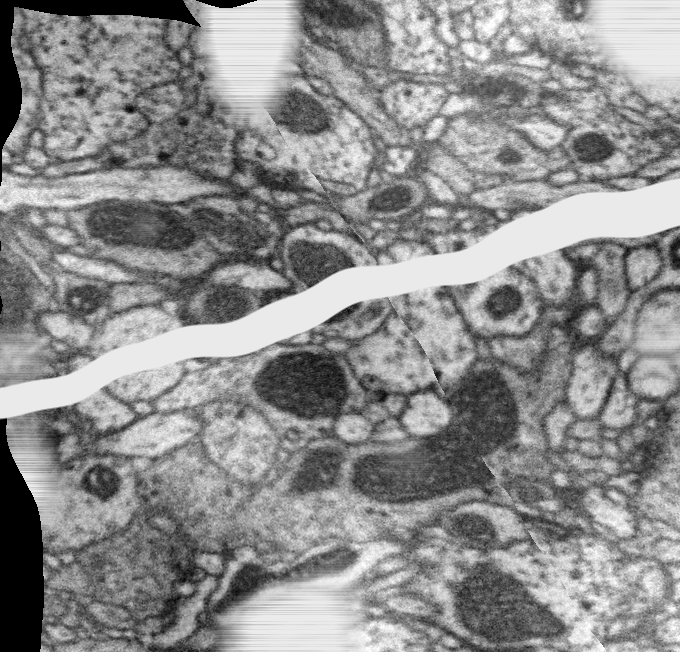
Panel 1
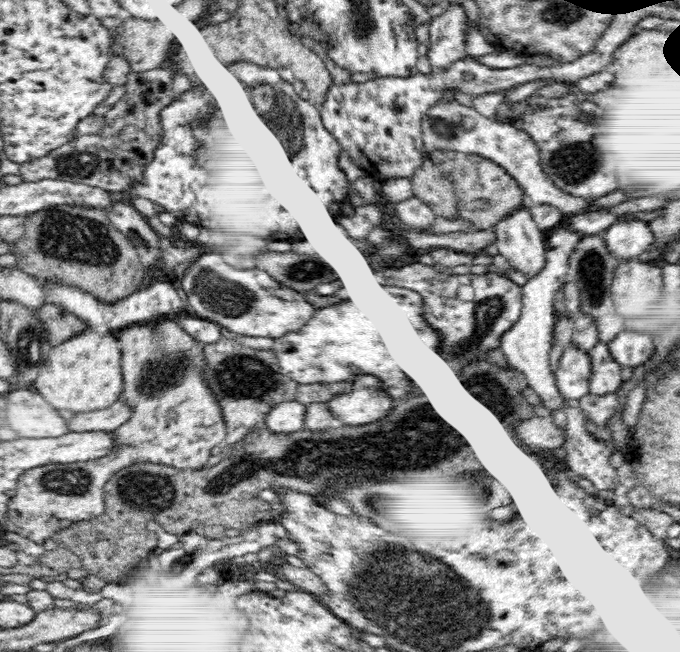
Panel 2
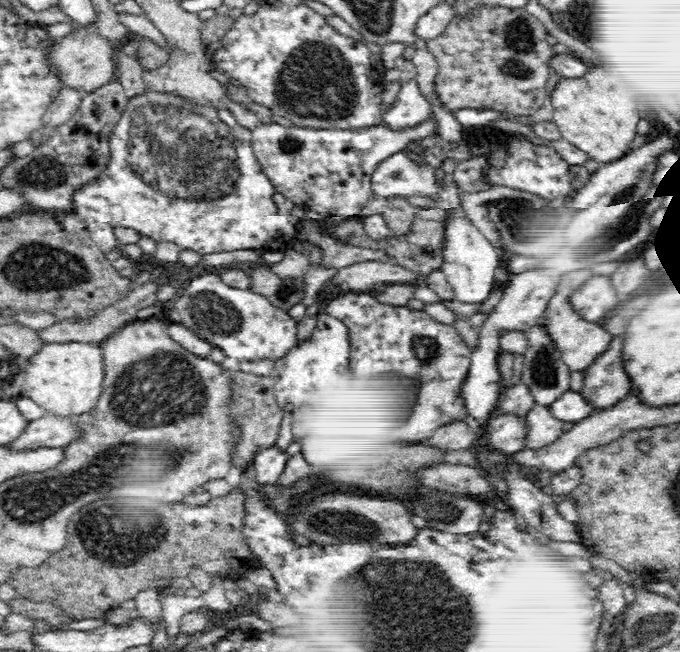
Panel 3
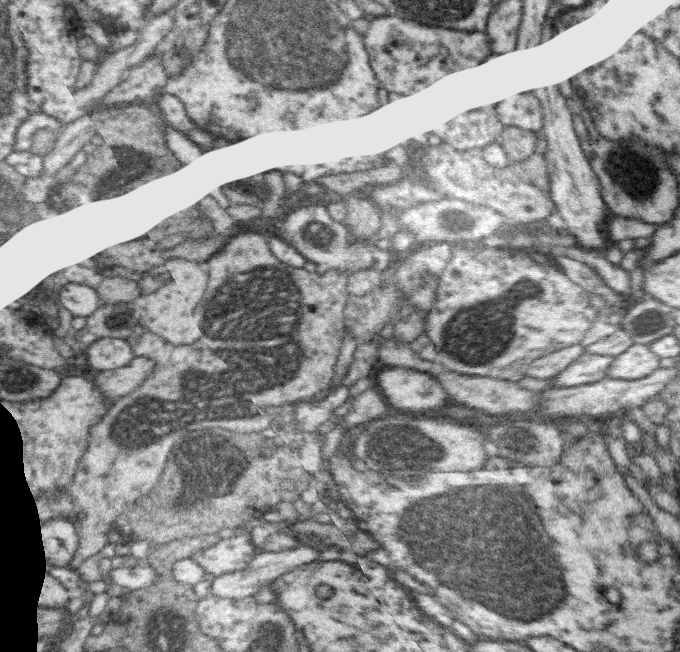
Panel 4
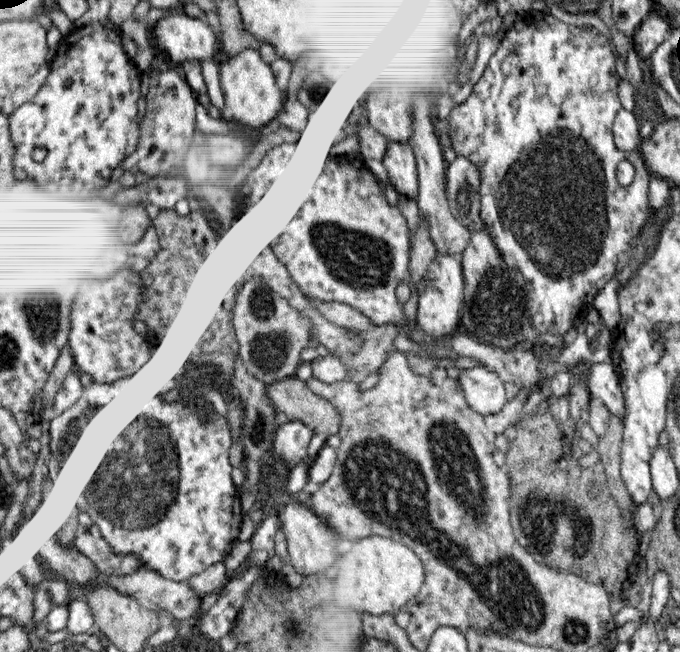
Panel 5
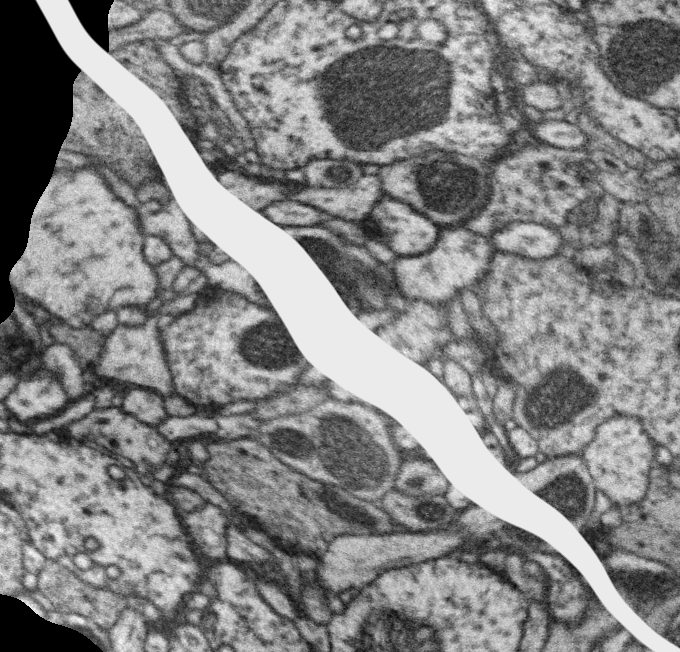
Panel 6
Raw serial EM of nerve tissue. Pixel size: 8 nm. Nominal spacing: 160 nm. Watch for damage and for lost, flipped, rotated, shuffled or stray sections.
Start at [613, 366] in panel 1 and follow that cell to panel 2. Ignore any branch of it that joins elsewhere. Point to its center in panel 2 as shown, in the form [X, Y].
[573, 375]

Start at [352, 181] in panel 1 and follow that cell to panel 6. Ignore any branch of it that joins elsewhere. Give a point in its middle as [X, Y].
[437, 624]

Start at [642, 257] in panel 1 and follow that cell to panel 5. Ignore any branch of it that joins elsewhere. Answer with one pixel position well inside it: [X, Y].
[184, 40]

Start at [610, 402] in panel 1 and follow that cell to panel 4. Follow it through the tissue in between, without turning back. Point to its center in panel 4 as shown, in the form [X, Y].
[637, 362]

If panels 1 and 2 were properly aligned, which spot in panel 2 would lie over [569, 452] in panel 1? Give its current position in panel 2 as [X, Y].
[565, 424]

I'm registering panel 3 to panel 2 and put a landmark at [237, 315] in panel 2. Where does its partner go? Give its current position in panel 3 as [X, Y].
[237, 337]

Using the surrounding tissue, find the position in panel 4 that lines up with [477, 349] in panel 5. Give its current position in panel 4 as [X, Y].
[346, 420]

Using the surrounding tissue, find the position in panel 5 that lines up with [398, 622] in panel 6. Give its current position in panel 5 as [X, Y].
[150, 461]

